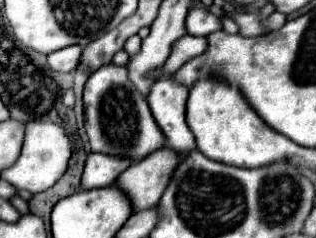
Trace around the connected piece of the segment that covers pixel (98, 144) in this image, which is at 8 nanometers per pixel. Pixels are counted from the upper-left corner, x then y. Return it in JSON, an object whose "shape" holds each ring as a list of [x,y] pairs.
{"shape":[[[105,64],[97,72],[93,72],[85,84],[83,92],[85,104],[85,130],[89,136],[91,152],[129,158],[133,162],[143,160],[155,150],[165,146],[165,134],[153,120],[153,114],[147,106],[145,96],[131,84],[127,76],[127,68]]]}

